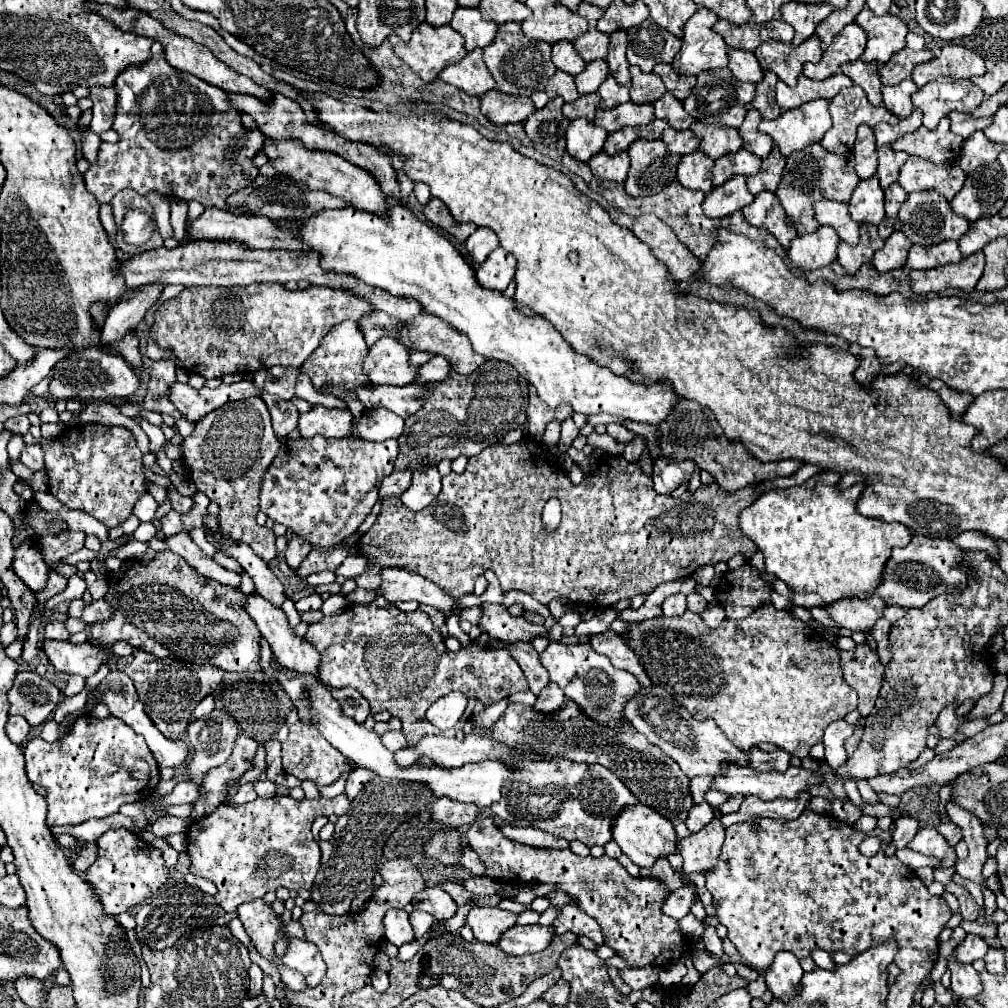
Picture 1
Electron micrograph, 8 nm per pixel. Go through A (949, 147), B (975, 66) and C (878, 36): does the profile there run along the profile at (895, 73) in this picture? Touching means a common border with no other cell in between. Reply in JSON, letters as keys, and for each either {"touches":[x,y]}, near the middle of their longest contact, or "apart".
{"A":"apart","B":{"touches":[920,64]},"C":{"touches":[893,54]}}

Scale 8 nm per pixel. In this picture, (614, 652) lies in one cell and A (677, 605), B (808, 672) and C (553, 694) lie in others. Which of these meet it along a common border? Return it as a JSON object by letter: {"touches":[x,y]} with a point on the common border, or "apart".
{"A":"apart","B":{"touches":[638,660]},"C":"apart"}

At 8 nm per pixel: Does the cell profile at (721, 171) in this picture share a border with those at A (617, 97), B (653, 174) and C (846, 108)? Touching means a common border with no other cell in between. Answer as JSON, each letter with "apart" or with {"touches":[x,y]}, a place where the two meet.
{"A":"apart","B":"apart","C":"apart"}

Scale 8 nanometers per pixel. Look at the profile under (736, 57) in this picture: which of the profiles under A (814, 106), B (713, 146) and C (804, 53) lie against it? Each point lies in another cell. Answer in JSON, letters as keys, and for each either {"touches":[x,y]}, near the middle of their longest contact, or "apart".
{"A":"apart","B":"apart","C":{"touches":[759,62]}}

